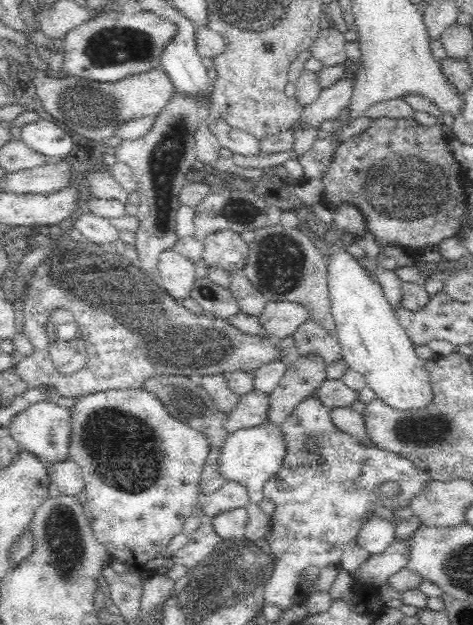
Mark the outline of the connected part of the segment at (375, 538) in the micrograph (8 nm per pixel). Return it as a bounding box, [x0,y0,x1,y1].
[356,518,395,555]

